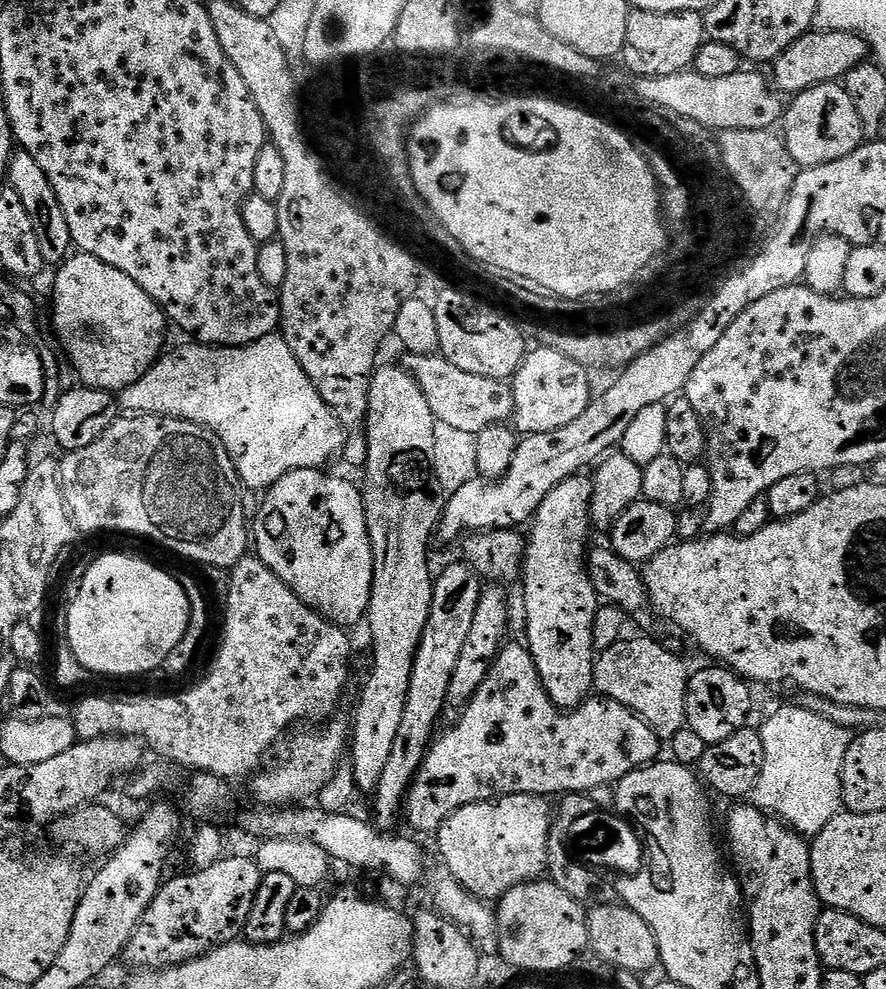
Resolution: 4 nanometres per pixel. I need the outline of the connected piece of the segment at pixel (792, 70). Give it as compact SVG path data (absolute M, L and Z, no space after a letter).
M813 30L792 43L771 65L771 79L775 87L784 94L805 92L819 84L839 81L854 66L869 59L870 49L867 41L853 32L821 32Z

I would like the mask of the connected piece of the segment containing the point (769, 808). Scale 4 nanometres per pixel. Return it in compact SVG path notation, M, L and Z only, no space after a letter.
M799 706L778 709L764 725L759 725L758 731L764 747L764 765L754 793L755 807L769 816L775 816L805 838L816 837L842 811L844 759L852 745L853 733L830 718L822 718L822 714L814 714L810 709Z

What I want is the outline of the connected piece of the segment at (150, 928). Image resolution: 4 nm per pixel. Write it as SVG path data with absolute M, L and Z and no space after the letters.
M251 855L232 856L219 860L209 868L201 869L192 876L176 876L165 879L160 885L154 902L146 910L136 933L124 948L123 959L129 960L140 970L173 968L175 964L185 964L188 960L197 960L206 952L219 948L221 944L239 941L245 935L248 919L254 906L254 898L258 894L260 884L266 873L263 872Z

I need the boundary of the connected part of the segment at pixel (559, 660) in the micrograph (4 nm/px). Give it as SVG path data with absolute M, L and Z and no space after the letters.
M550 498L550 502L544 500L541 502L539 510L537 510L534 519L531 521L530 529L531 528L532 534L528 534L526 538L524 567L522 569L522 580L524 576L524 620L528 623L528 640L526 639L526 647L528 653L534 658L536 669L540 675L540 681L544 683L544 688L550 694L550 698L558 707L565 710L571 710L580 707L585 700L589 699L590 693L593 691L594 670L596 669L594 657L598 652L598 647L596 648L596 640L598 640L596 624L597 617L602 608L592 608L592 596L598 591L598 584L597 581L586 571L586 560L584 556L584 547L590 544L590 534L582 534L582 536L578 536L578 520L564 520L564 508L556 508L556 498Z

